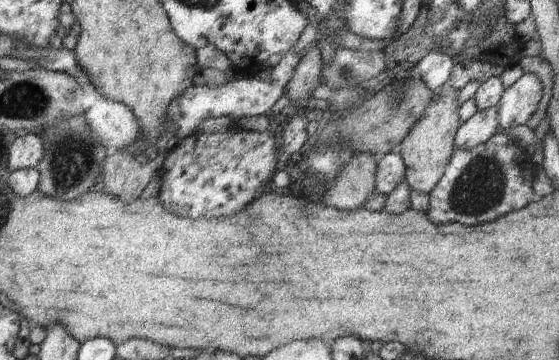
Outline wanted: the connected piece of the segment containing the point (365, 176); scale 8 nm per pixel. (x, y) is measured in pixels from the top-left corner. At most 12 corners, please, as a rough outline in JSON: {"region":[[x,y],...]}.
{"region":[[355,153],[338,171],[322,203],[364,208],[375,192],[377,159]]}

